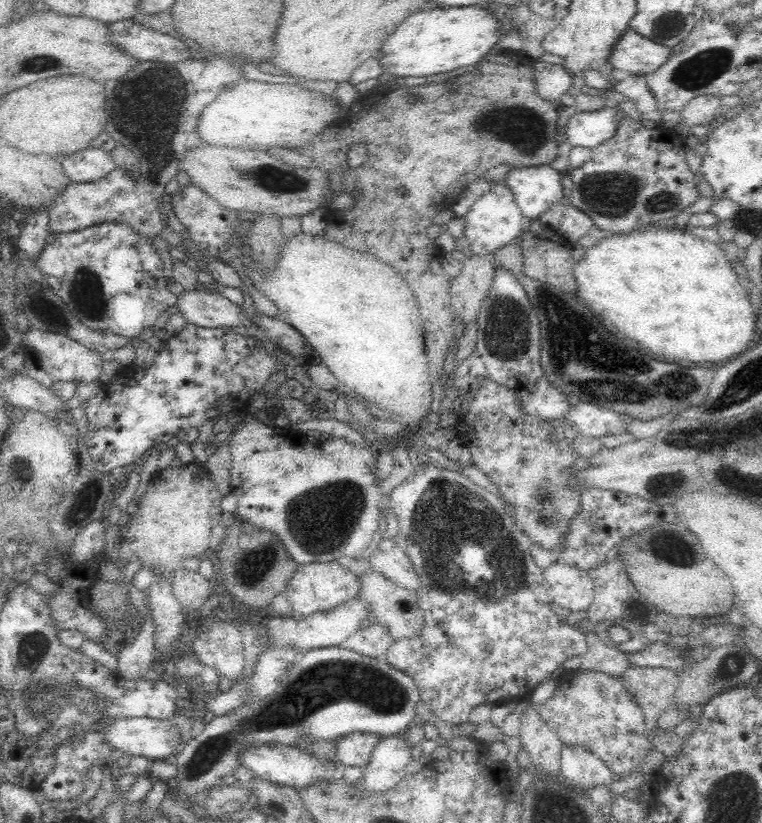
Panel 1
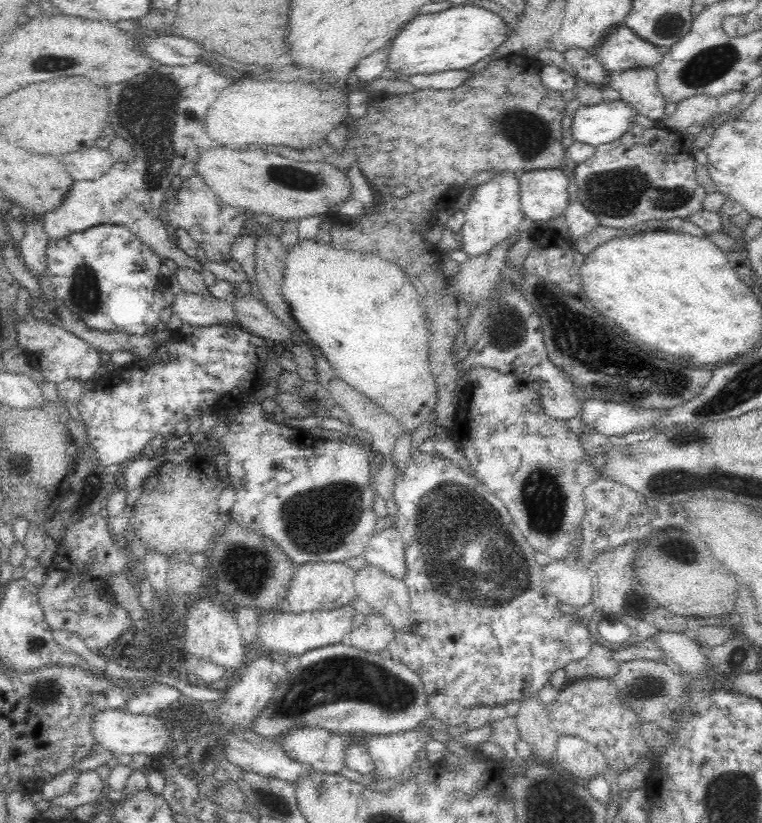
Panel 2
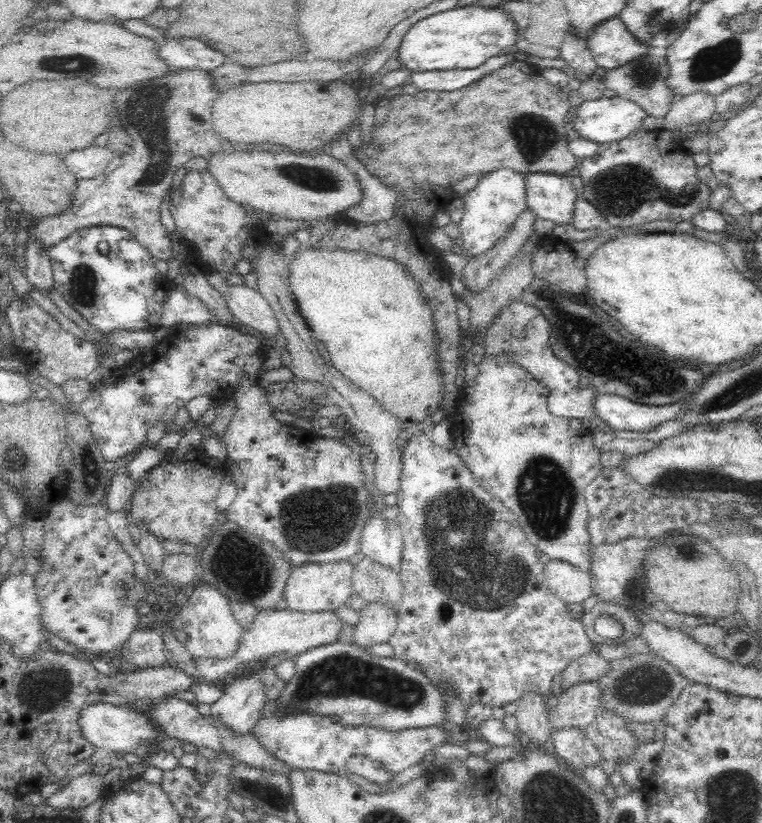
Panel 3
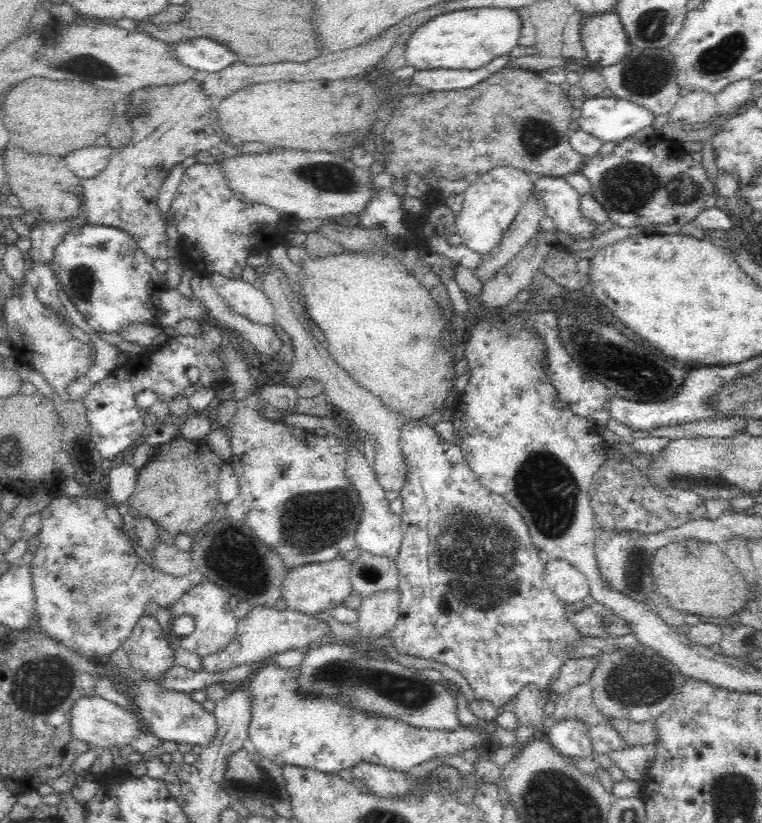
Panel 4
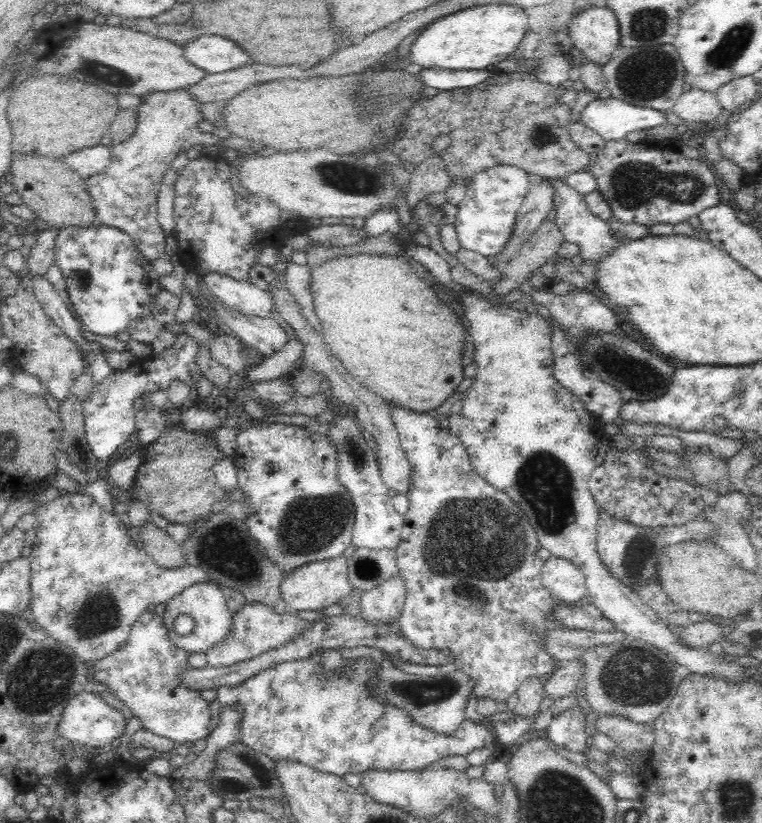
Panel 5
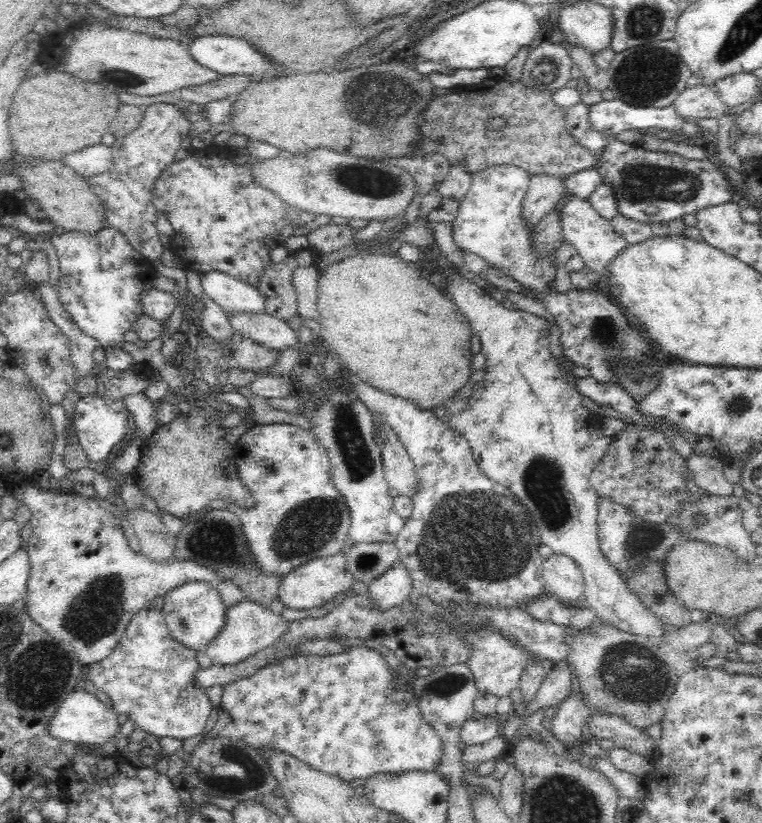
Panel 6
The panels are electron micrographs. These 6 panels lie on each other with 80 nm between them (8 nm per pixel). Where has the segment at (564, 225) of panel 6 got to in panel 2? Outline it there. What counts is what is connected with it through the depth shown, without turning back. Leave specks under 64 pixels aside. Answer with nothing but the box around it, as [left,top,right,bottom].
[514,168,571,222]

